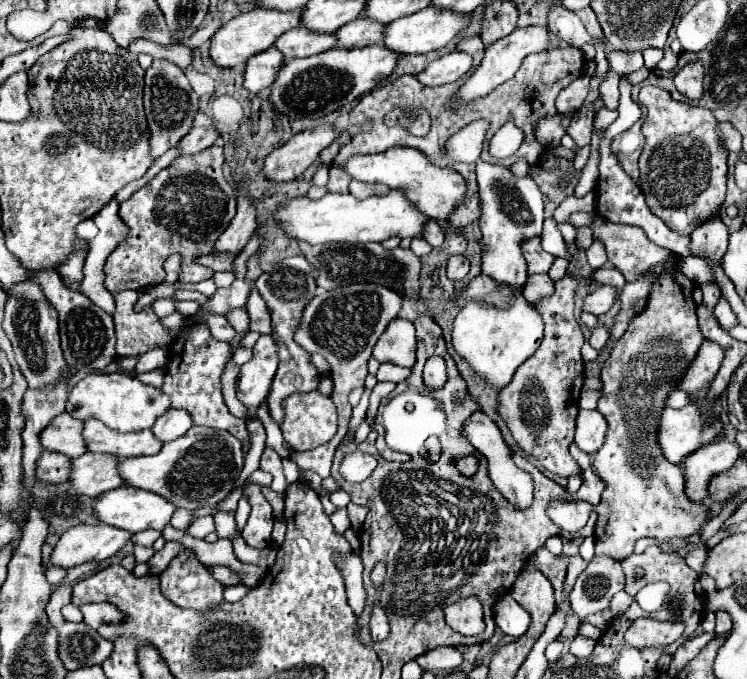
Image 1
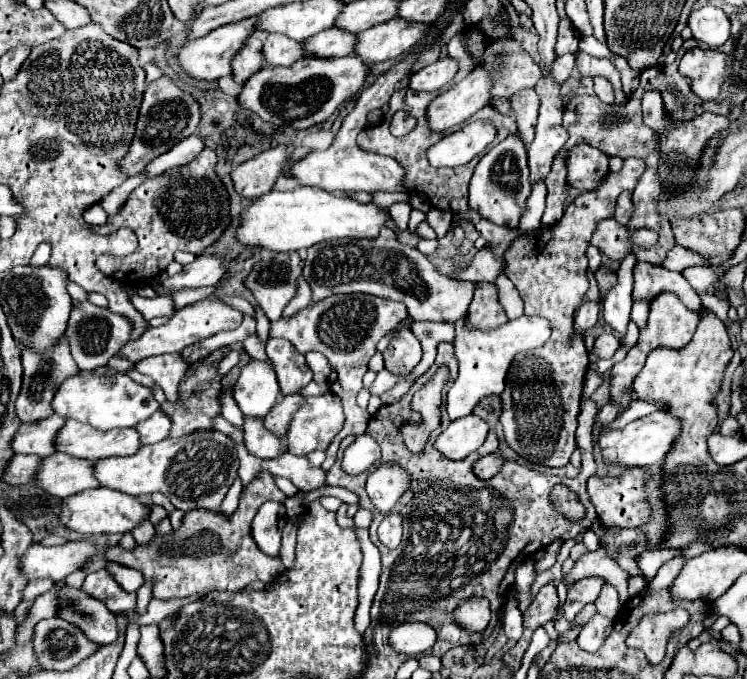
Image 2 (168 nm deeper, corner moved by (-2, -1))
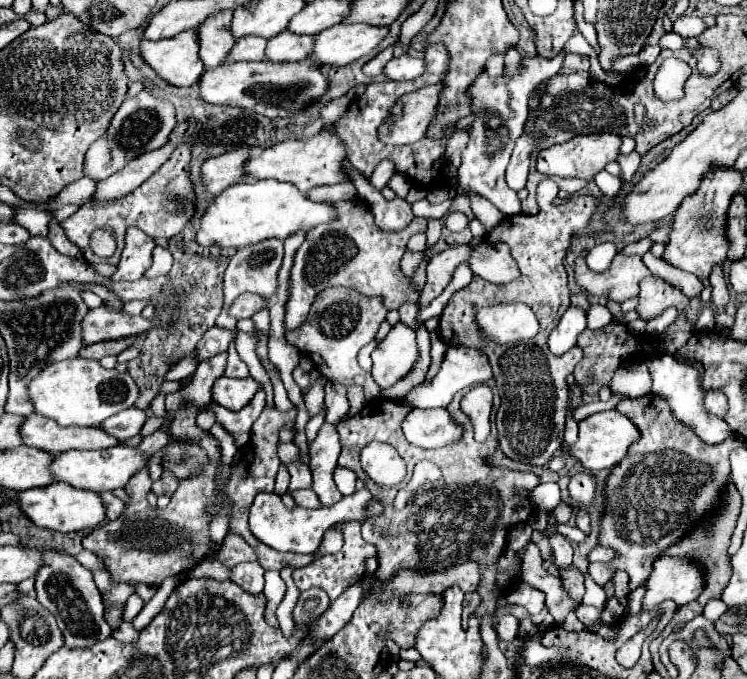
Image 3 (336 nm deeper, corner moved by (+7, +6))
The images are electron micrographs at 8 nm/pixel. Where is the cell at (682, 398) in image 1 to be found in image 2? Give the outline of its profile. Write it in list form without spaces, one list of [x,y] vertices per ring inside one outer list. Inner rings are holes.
[[[635,399],[635,401],[629,405],[629,409],[625,409],[625,411],[623,411],[615,421],[611,421],[607,427],[610,429],[625,427],[629,421],[635,421],[635,419],[639,419],[639,417],[645,417],[645,415],[649,415],[649,413],[653,413],[653,411],[657,411],[655,405],[651,405],[651,403],[647,403],[647,401]]]

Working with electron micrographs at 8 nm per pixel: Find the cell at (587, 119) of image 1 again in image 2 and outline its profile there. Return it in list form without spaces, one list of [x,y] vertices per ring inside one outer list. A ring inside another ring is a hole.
[[[577,145],[567,157],[567,181],[579,191],[593,191],[609,173],[609,155],[589,145]]]

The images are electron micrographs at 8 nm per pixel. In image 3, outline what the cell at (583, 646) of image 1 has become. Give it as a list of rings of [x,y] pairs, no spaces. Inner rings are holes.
[[[580,604],[580,606],[576,608],[576,616],[578,616],[578,620],[584,624],[584,630],[588,630],[588,632],[598,632],[598,630],[604,626],[600,614],[602,614],[602,612],[600,612],[598,608],[584,606],[584,604]]]

